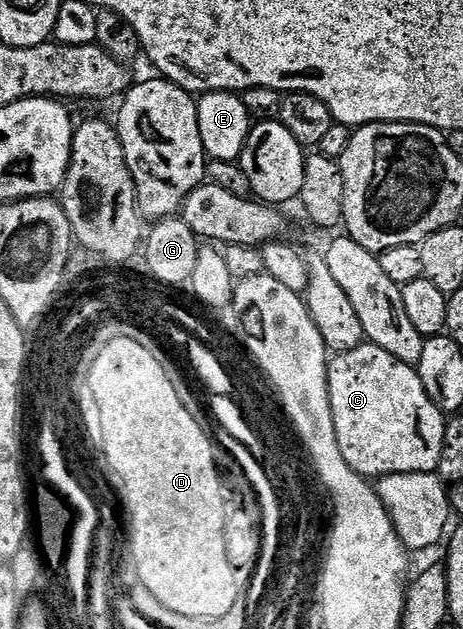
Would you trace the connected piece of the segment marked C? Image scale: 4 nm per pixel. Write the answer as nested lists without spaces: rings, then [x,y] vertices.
[[[365,344],[354,348],[348,354],[337,354],[328,363],[328,395],[330,396],[330,408],[334,416],[334,432],[338,440],[338,448],[342,448],[342,460],[346,464],[350,464],[350,468],[361,478],[369,480],[379,479],[385,474],[431,474],[439,471],[440,461],[442,460],[442,448],[444,447],[444,428],[446,425],[445,411],[439,410],[434,404],[434,400],[430,400],[430,396],[426,392],[426,388],[420,379],[420,372],[417,367],[407,366],[402,360],[398,360],[394,356],[390,356],[390,352],[386,352],[382,348]]]

